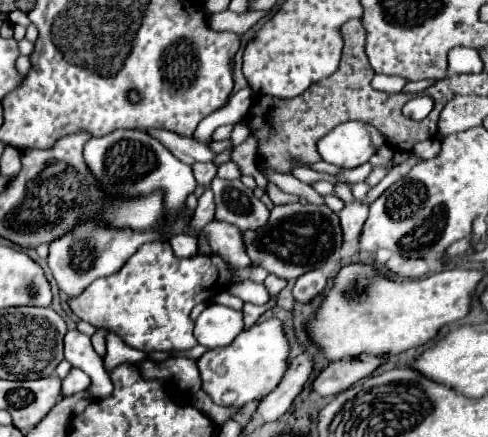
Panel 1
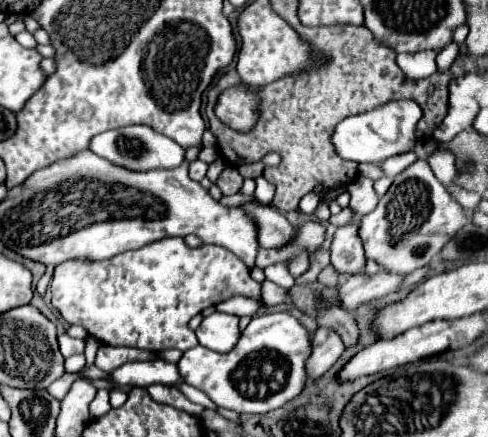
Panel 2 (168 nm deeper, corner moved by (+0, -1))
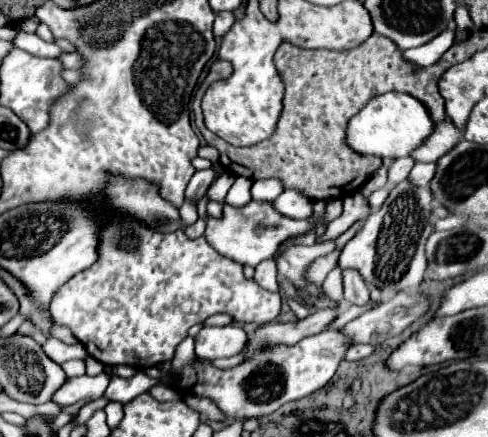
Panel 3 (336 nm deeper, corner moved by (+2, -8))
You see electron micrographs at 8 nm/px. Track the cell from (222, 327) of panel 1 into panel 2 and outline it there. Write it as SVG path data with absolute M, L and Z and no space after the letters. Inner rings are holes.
M214 311L212 315L202 319L200 327L196 329L196 337L200 345L218 353L226 353L238 343L240 337L238 317Z

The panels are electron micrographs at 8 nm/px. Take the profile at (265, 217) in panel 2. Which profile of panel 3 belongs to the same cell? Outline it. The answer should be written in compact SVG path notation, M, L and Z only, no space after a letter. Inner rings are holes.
M324 240L320 244L314 246L286 246L282 252L276 254L276 266L278 272L290 280L296 288L304 288L308 294L322 294L322 290L314 284L308 284L304 280L304 270L306 266L316 260L318 256L324 256L328 252L332 252L332 248L336 248L336 240Z

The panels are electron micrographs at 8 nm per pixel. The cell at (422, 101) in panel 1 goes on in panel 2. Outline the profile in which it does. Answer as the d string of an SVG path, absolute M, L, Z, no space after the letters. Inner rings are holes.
M412 99L388 101L378 109L370 109L366 113L346 117L340 125L336 125L332 143L342 159L350 159L358 163L382 163L388 157L414 149L418 141L416 123L420 121L420 117L422 117L422 109L416 101Z

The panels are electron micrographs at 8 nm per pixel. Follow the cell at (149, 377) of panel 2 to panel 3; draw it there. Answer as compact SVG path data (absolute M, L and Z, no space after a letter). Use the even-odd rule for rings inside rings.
M100 372L98 376L84 374L78 378L70 378L68 384L64 384L64 388L60 388L60 392L56 392L52 402L76 404L76 402L84 400L86 404L90 404L104 396L104 390L108 388L110 380L112 380L112 374L106 374L106 372Z

